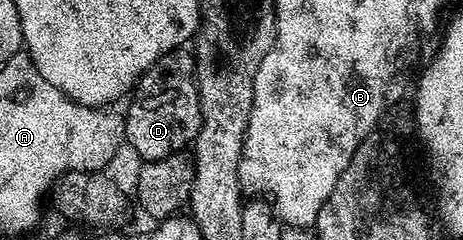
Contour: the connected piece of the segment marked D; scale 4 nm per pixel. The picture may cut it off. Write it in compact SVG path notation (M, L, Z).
M181 47L164 54L138 79L129 100L130 105L124 108L124 140L135 148L143 161L168 158L172 154L189 149L194 139L198 137L202 125L202 111L198 97L198 68L194 65L193 51Z

